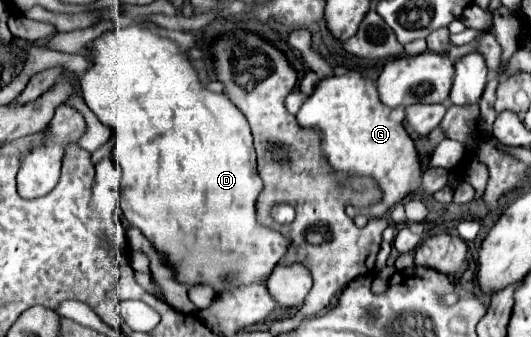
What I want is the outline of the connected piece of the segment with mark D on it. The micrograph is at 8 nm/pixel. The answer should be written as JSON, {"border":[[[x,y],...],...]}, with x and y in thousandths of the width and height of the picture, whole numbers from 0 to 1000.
{"border":[[[256,65],[256,71],[237,77],[237,83],[203,89],[192,107],[177,113],[169,131],[162,131],[162,154],[169,160],[173,190],[151,226],[151,261],[154,261],[154,291],[158,291],[162,315],[185,344],[185,356],[192,368],[200,368],[215,392],[215,481],[226,487],[226,499],[230,499],[226,611],[234,623],[237,682],[260,677],[294,730],[294,742],[305,748],[320,772],[320,783],[331,795],[339,837],[347,837],[347,843],[395,843],[407,866],[414,866],[426,855],[422,825],[433,813],[441,813],[444,843],[475,843],[475,837],[490,837],[490,831],[505,825],[512,795],[539,754],[546,712],[539,700],[531,700],[527,688],[512,688],[508,677],[497,677],[482,659],[478,599],[482,599],[482,582],[493,558],[493,534],[490,534],[486,504],[482,504],[482,457],[478,457],[478,433],[475,433],[475,398],[467,380],[467,356],[460,356],[460,338],[429,297],[426,279],[395,273],[377,243],[373,214],[358,178],[358,148],[365,136],[369,136],[369,107],[358,95],[275,77],[271,65]]]}

